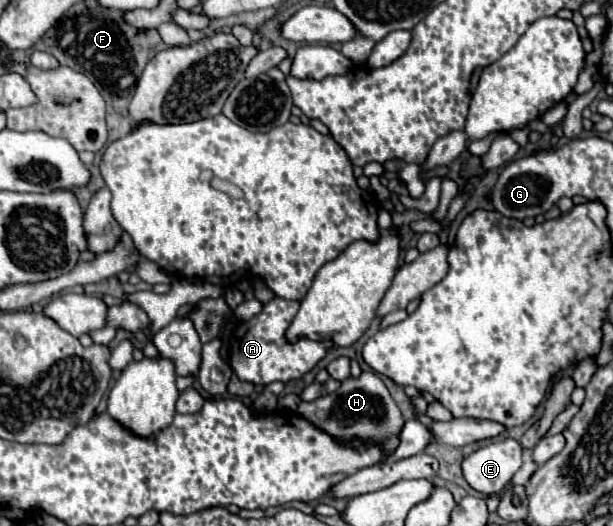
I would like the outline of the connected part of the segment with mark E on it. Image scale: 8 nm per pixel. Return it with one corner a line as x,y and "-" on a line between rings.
506,438
496,440
462,462
462,472
466,482
484,496
500,494
512,476
522,466
522,446
520,442

